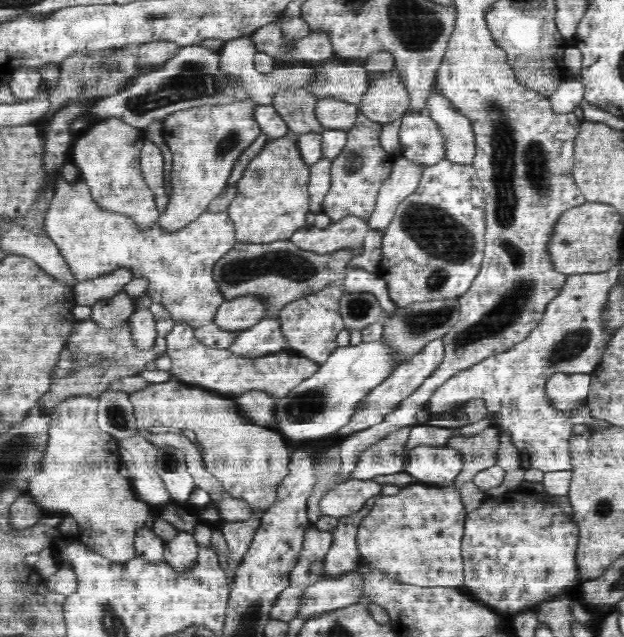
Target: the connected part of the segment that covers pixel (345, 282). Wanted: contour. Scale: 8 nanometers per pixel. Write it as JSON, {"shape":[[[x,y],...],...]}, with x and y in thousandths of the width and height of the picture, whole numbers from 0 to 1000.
{"shape":[[[585,419],[566,421],[554,427],[545,449],[561,460],[585,458],[601,463],[615,488],[635,482],[623,466],[617,438],[607,436],[603,427],[591,425]]]}

